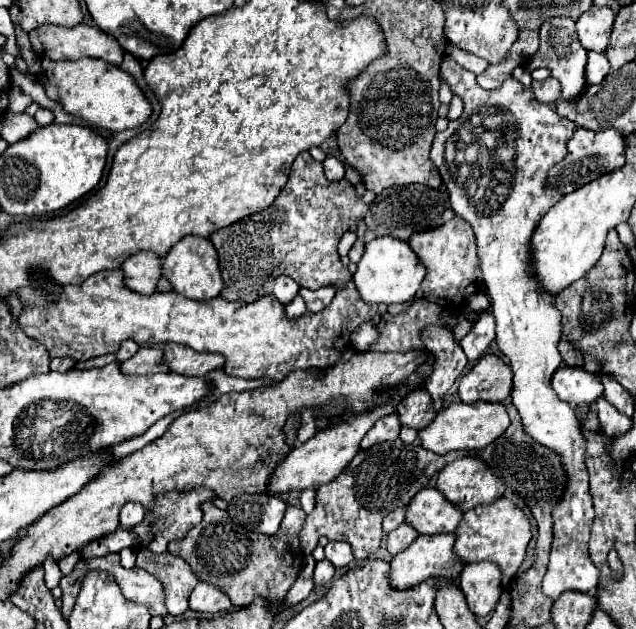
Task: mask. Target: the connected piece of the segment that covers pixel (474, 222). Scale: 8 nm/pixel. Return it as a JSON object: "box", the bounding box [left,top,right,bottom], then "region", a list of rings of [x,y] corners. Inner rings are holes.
{"box":[430,57,600,599],"region":[[[444,57],[440,75],[452,91],[462,97],[464,113],[456,121],[450,121],[446,131],[436,133],[430,159],[442,175],[452,209],[458,217],[466,219],[476,233],[482,281],[492,297],[496,317],[496,343],[508,357],[514,373],[512,403],[522,417],[526,433],[534,441],[560,453],[568,473],[566,493],[552,513],[554,541],[542,591],[552,599],[564,591],[596,591],[600,571],[588,555],[594,509],[584,465],[586,437],[582,435],[574,409],[560,401],[550,387],[550,377],[562,363],[558,351],[562,313],[554,307],[554,295],[542,287],[530,269],[532,233],[548,209],[562,197],[554,189],[546,191],[544,181],[548,169],[564,159],[566,141],[576,131],[576,125],[556,115],[548,105],[538,103],[532,91],[512,77],[506,79],[502,87],[486,91],[478,87],[472,71],[460,67],[450,57]],[[502,129],[504,143],[498,141]]]}

